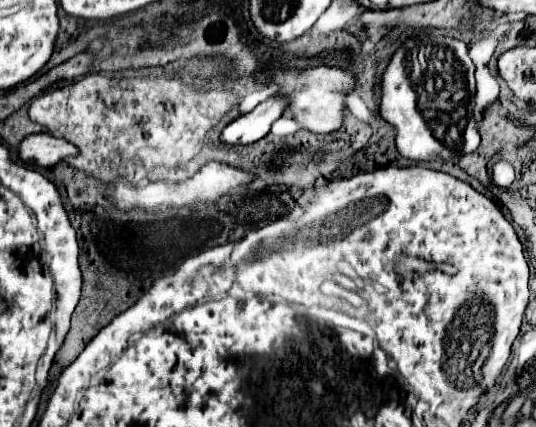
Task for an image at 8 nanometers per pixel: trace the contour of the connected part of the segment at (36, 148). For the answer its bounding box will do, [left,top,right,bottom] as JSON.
[19,132,77,166]

